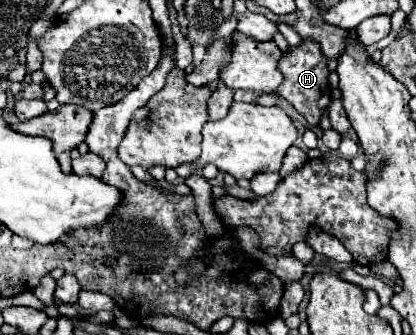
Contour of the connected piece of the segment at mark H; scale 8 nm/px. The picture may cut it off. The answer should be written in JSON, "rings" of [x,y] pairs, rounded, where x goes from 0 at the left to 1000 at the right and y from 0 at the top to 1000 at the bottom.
{"rings":[[[731,116],[716,140],[692,140],[668,182],[668,206],[678,212],[678,254],[663,266],[663,284],[683,290],[692,307],[712,319],[712,331],[740,361],[745,379],[760,379],[779,343],[779,325],[793,307],[793,254],[788,254],[788,176],[769,152],[769,128],[755,116]]]}

